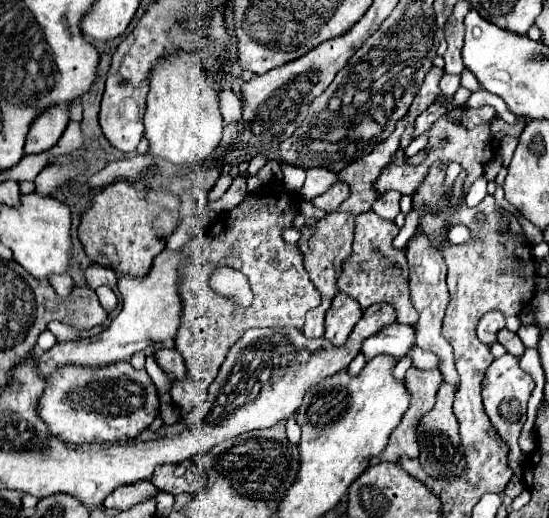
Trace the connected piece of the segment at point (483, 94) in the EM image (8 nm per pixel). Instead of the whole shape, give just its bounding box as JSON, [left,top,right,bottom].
[465,89,519,124]

